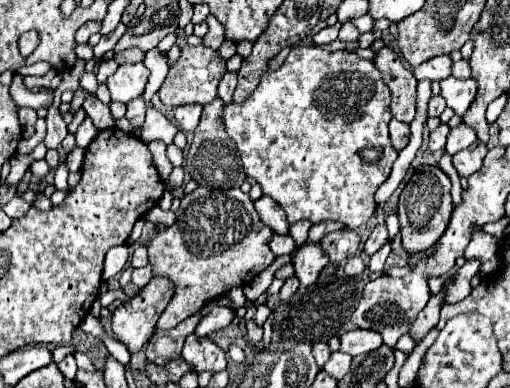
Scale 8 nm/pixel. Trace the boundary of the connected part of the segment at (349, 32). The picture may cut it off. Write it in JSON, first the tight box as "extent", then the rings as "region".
{"extent":[340,23,360,43],"region":[[[344,23],[342,29],[340,29],[340,41],[346,41],[346,43],[352,43],[352,41],[358,41],[360,33],[358,29],[352,25],[352,23]]]}

